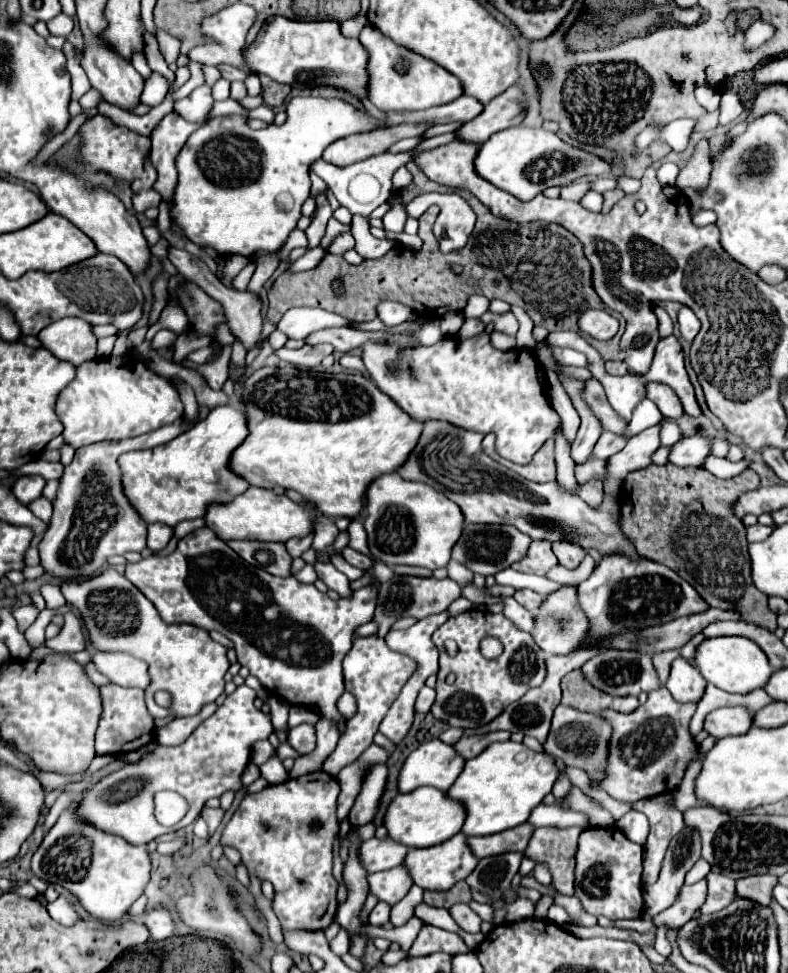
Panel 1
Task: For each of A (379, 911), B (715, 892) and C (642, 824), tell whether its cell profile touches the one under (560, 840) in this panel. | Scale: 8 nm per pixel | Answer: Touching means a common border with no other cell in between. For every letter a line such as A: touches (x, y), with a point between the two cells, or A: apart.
A: apart
B: apart
C: apart

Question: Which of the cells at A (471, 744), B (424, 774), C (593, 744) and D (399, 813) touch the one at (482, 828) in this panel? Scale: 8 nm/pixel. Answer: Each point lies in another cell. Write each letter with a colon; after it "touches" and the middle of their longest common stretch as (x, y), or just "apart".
A: touches (486, 747)
B: touches (457, 777)
C: touches (550, 754)
D: touches (462, 807)

